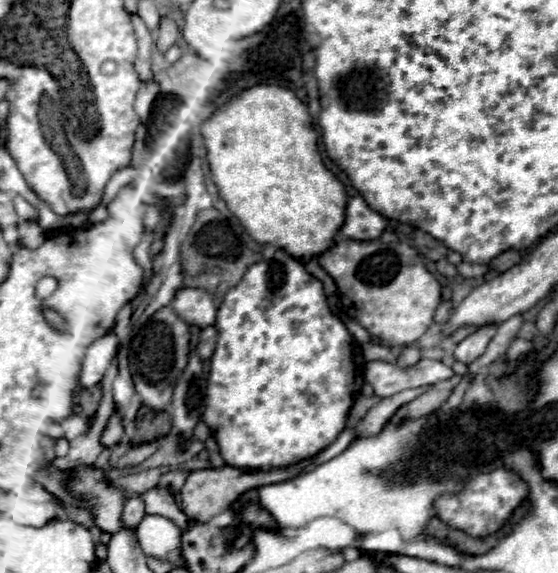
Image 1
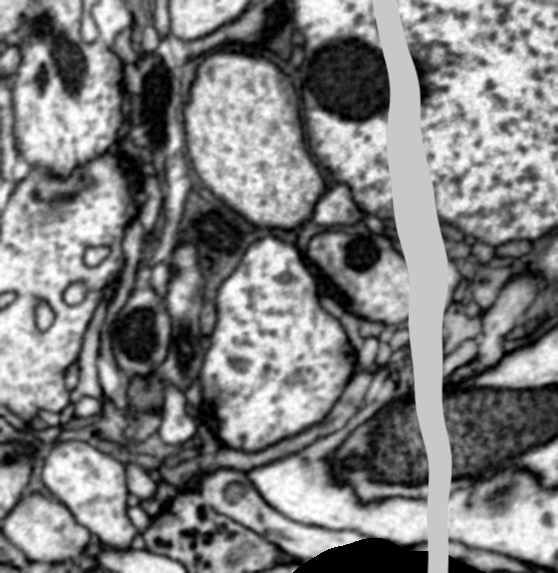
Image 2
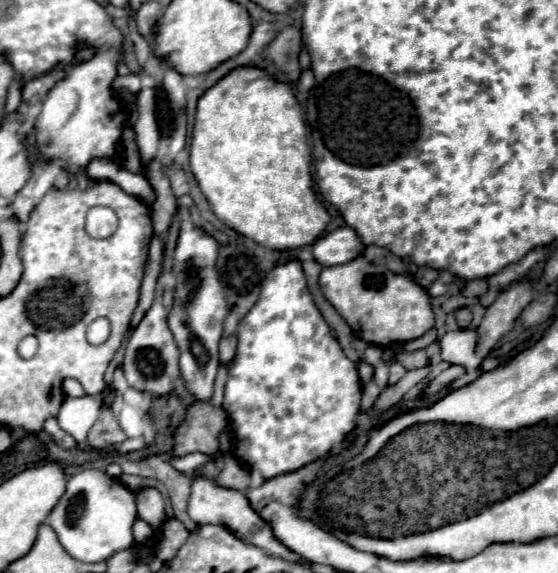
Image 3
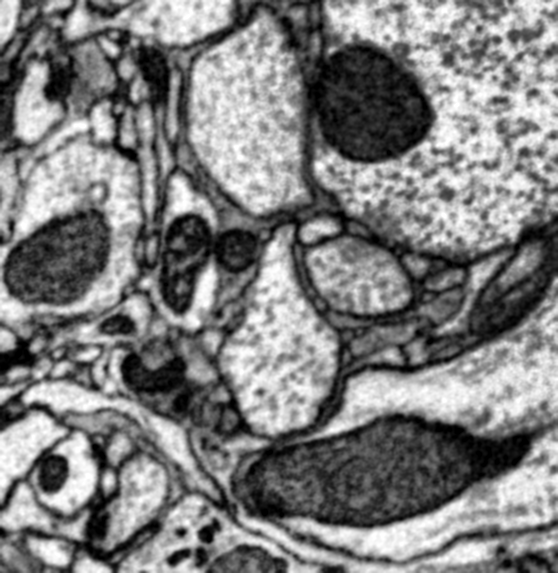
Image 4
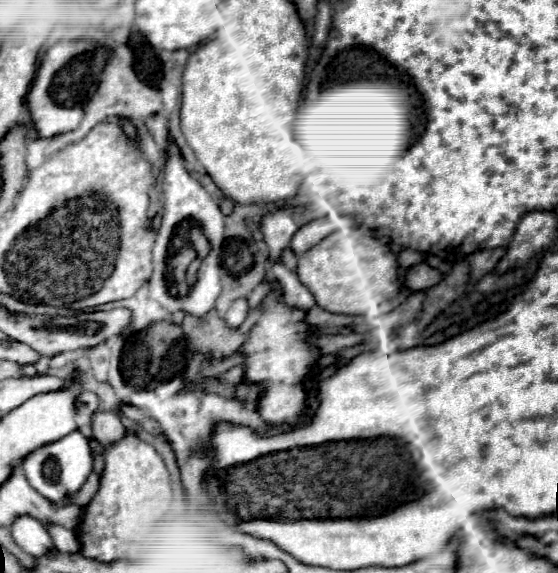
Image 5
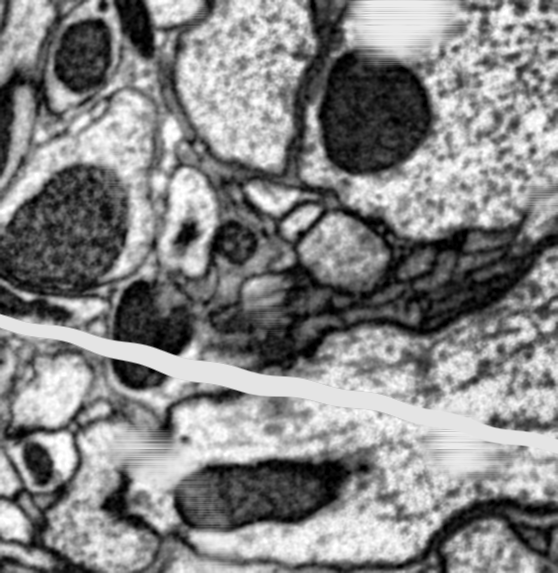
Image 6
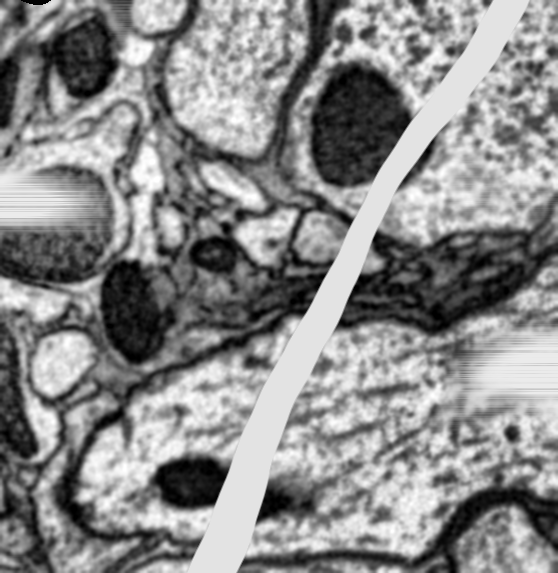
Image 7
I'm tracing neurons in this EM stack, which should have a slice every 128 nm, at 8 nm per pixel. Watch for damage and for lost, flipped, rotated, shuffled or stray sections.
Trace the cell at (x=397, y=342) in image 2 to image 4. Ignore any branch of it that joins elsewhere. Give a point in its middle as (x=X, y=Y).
(x=378, y=335)

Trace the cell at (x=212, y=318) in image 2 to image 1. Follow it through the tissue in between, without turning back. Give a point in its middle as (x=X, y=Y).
(x=206, y=343)

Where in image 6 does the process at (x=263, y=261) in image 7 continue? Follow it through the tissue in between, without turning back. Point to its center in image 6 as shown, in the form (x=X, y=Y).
(x=305, y=217)

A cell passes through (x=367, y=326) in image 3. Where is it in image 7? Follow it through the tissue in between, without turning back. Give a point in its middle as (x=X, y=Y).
(x=321, y=238)

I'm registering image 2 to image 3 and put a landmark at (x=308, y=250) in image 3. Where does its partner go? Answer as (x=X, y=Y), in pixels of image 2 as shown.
(x=293, y=214)

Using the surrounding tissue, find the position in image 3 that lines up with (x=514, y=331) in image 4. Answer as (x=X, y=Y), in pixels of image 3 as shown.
(x=524, y=342)

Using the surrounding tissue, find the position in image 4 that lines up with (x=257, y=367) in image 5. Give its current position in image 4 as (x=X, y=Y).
(x=255, y=363)

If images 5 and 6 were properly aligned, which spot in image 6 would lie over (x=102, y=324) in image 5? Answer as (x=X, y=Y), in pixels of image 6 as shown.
(x=102, y=313)

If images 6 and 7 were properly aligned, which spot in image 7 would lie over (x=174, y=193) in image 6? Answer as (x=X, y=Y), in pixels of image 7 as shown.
(x=159, y=199)

